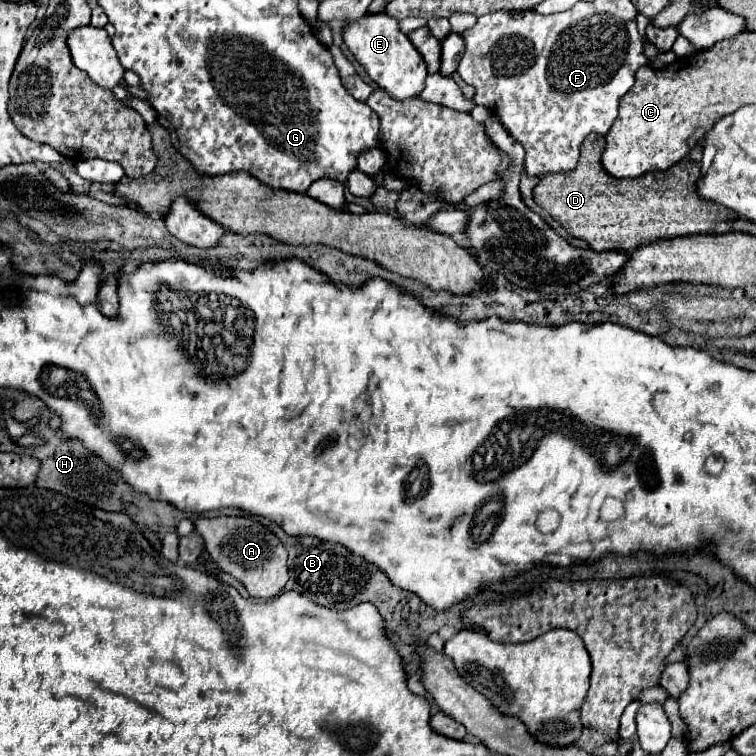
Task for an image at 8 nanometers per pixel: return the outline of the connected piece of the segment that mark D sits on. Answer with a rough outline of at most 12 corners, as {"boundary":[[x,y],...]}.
{"boundary":[[604,139],[544,175],[534,201],[594,251],[726,233],[700,167],[614,179]]}

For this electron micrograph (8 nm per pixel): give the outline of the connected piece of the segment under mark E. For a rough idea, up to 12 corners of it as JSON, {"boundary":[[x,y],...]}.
{"boundary":[[386,13],[344,23],[356,61],[394,99],[422,91],[426,63]]}

